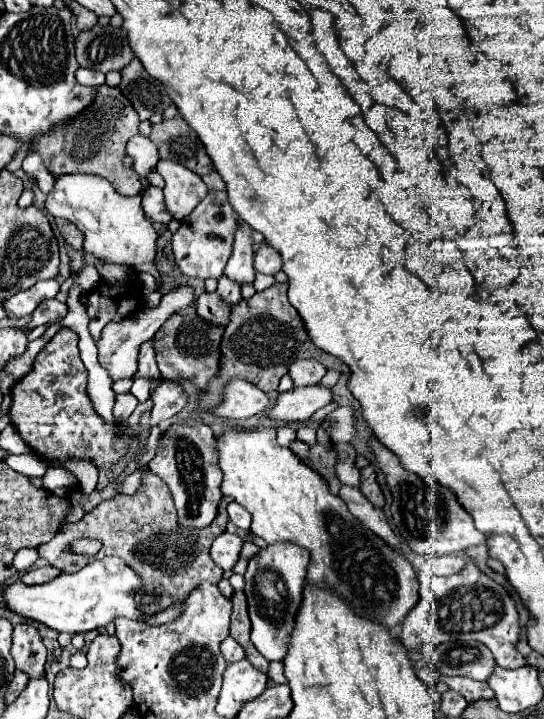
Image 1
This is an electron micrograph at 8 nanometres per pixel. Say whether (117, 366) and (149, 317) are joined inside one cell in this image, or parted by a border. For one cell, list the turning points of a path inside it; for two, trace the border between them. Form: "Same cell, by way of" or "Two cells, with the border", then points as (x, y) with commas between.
Same cell, by way of (119, 362)

